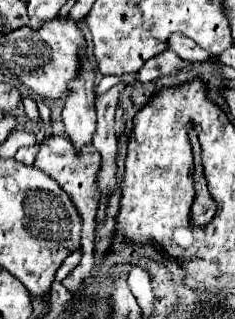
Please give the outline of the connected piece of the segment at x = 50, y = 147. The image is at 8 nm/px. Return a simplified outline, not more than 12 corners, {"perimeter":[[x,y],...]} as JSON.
{"perimeter":[[65,136],[39,144],[35,166],[69,194],[83,218],[77,268],[63,278],[73,292],[93,274],[101,156],[77,152]]}

